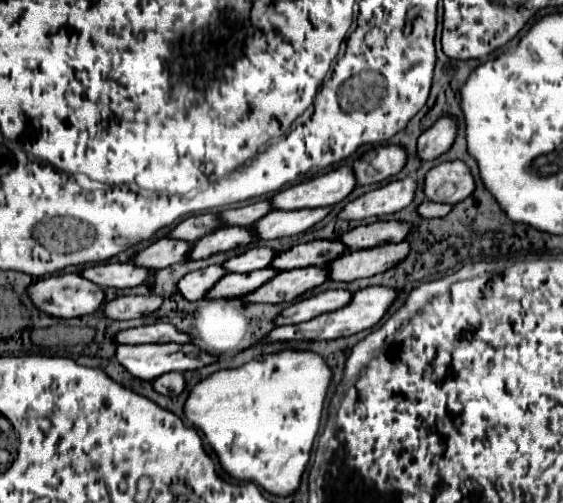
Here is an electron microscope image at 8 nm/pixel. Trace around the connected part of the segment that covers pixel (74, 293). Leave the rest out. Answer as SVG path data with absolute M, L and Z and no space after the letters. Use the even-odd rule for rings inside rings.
M52 275L46 279L40 279L30 289L30 297L38 309L42 309L48 315L54 317L82 317L88 313L96 313L104 303L104 289L82 275Z

